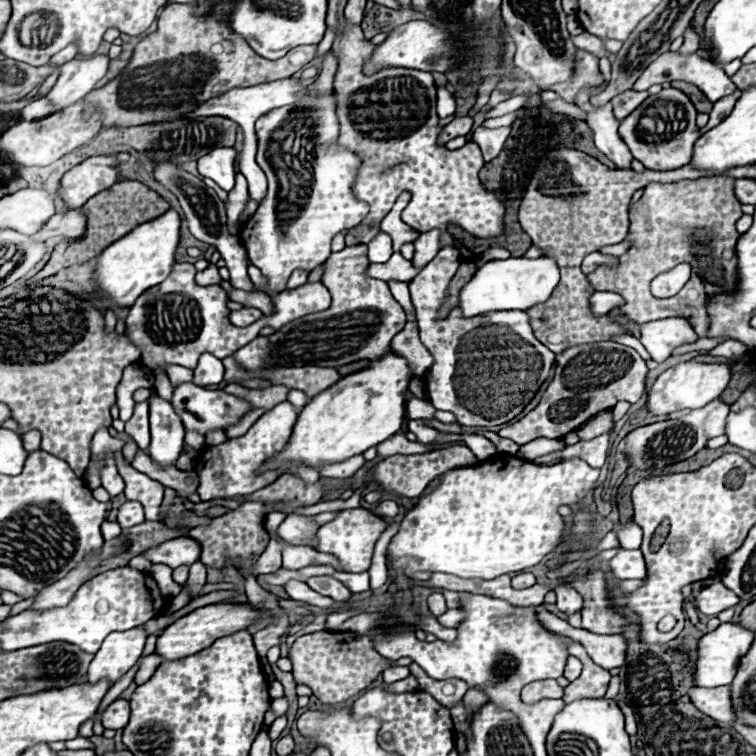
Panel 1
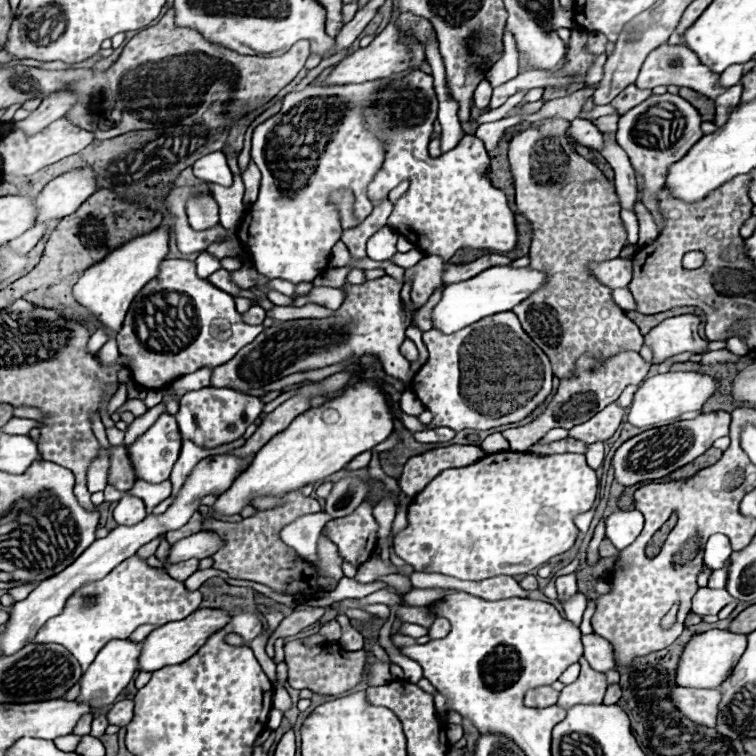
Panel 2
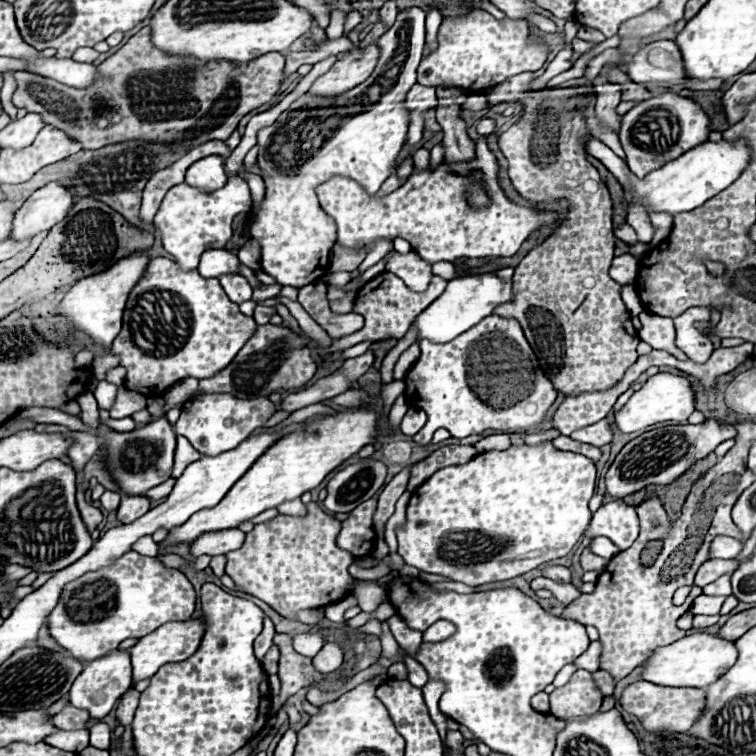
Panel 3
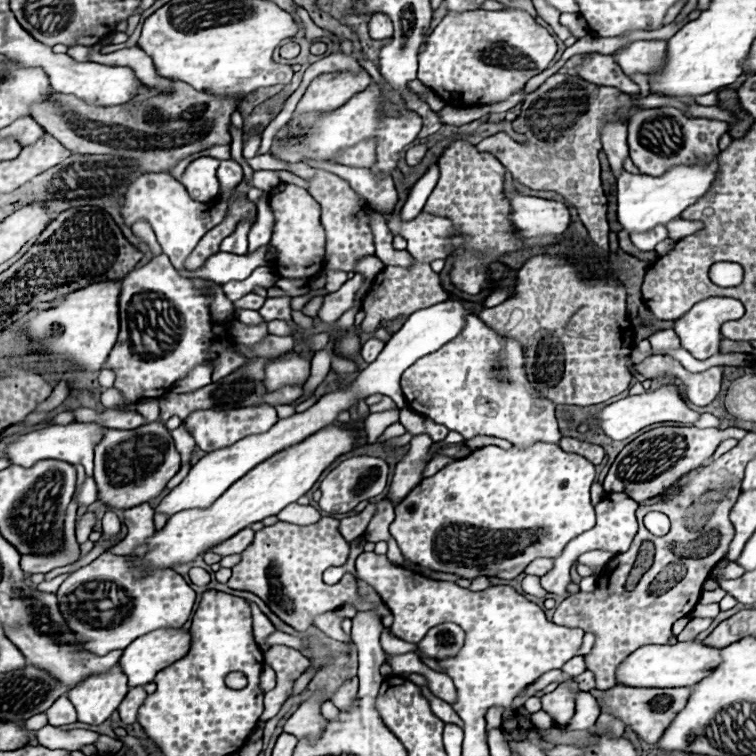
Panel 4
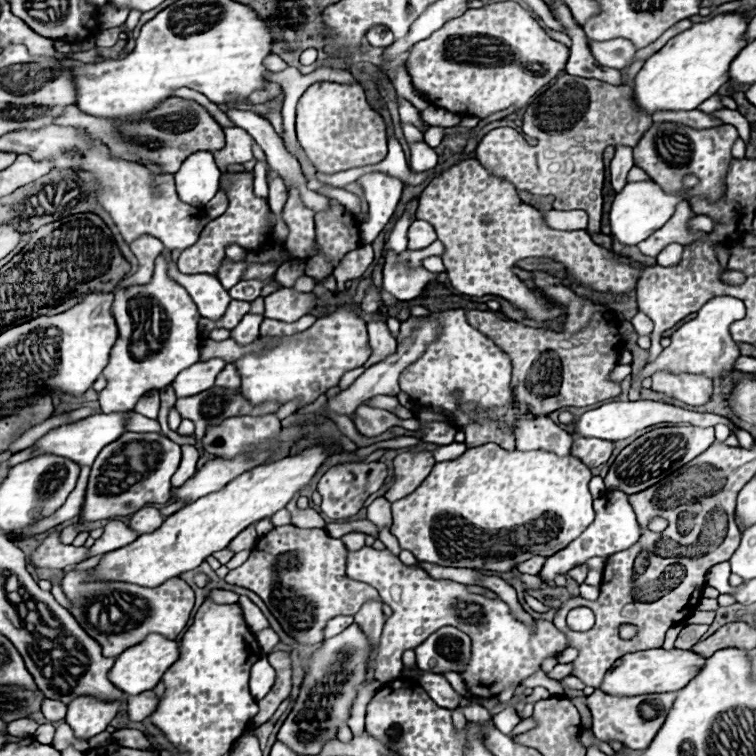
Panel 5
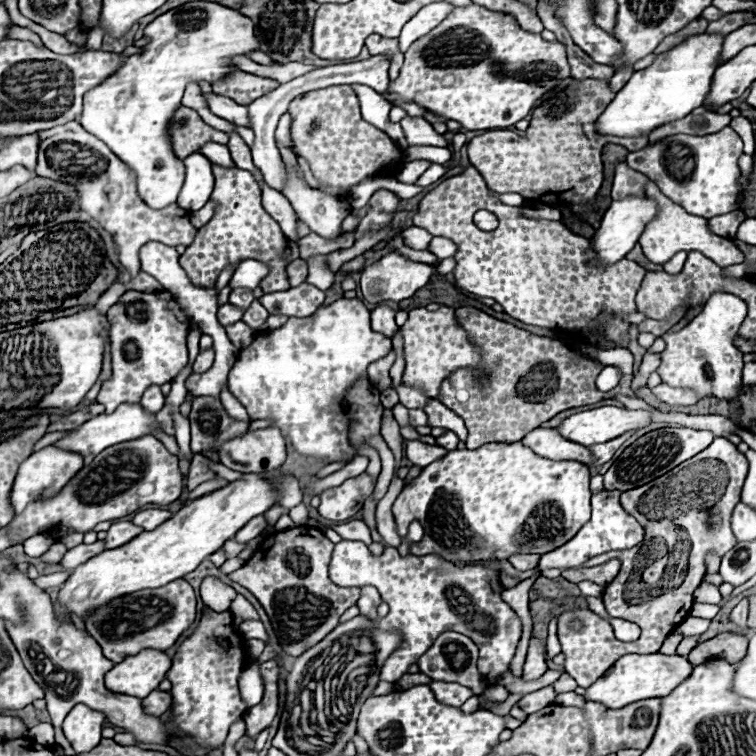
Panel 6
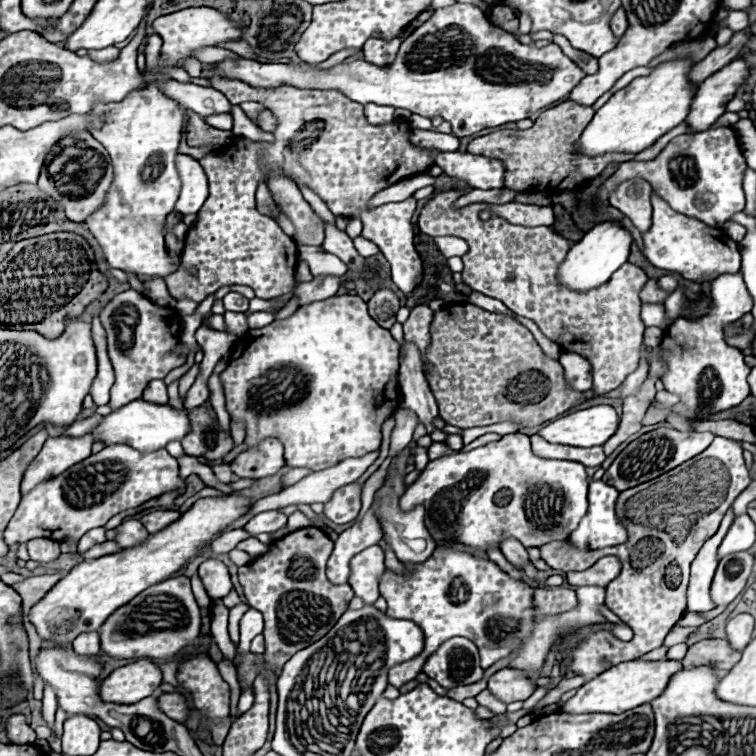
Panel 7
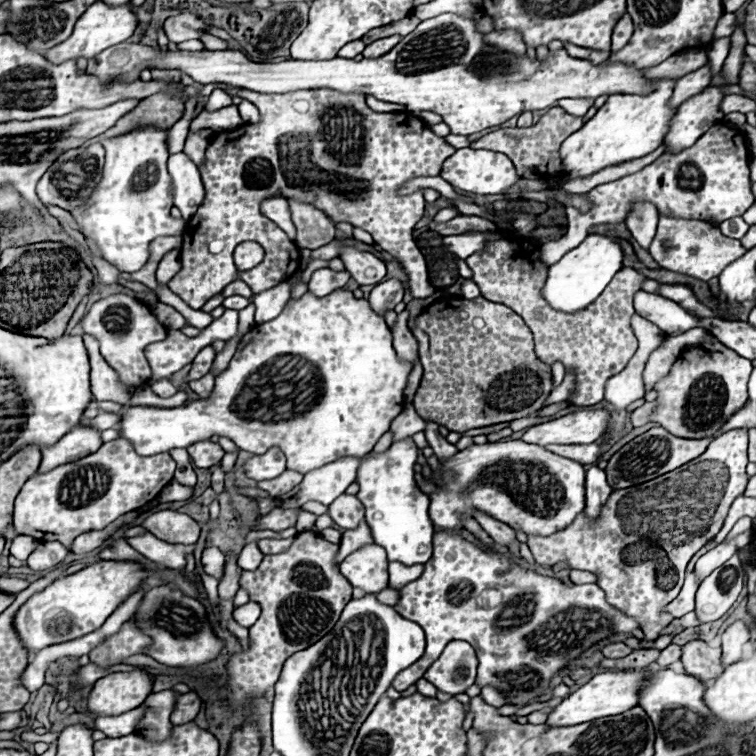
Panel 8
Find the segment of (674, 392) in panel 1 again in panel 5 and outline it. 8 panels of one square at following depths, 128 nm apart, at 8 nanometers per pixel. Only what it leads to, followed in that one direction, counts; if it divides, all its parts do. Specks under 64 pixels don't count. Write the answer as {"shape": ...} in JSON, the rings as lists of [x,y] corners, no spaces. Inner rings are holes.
{"shape":[[[628,400],[628,402],[610,402],[610,404],[604,404],[600,408],[584,412],[574,422],[574,434],[582,436],[582,438],[602,438],[602,440],[616,442],[616,440],[624,440],[624,438],[632,436],[634,432],[638,432],[646,426],[660,424],[660,422],[688,422],[692,426],[702,426],[702,428],[714,427],[720,422],[720,424],[728,426],[732,432],[738,430],[728,418],[722,418],[718,414],[708,414],[708,412],[700,414],[700,412],[684,410],[684,408],[678,408],[678,406],[672,406],[672,404],[654,402],[654,400],[636,400],[636,402]]]}

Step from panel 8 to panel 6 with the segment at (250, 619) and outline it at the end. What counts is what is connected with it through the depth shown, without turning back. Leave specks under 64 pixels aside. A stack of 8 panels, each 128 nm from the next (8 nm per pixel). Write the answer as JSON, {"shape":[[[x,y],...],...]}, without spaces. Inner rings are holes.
{"shape":[[[244,620],[238,630],[240,630],[240,634],[242,634],[246,640],[250,640],[250,638],[266,640],[266,638],[268,638],[268,636],[266,636],[266,630],[264,630],[264,624],[262,624],[260,620]]]}

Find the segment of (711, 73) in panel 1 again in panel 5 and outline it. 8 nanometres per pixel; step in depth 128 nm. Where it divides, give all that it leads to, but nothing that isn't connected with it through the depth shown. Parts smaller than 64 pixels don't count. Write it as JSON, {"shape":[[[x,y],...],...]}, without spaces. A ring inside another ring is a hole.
{"shape":[[[614,38],[610,42],[588,40],[588,46],[590,46],[594,58],[602,66],[616,68],[616,70],[622,70],[628,64],[632,64],[632,58],[634,58],[634,52],[636,52],[636,48],[632,46],[632,42],[626,42],[624,38]]]}

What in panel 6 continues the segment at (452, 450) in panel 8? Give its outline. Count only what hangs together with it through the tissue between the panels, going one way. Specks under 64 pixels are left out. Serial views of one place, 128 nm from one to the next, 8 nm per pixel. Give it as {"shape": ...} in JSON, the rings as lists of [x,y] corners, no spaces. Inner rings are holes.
{"shape":[[[404,382],[396,388],[396,392],[398,392],[398,396],[400,396],[400,404],[406,406],[406,408],[424,408],[424,406],[428,406],[428,402],[432,400],[430,396],[426,396],[426,394],[422,392],[422,388],[410,388],[410,386],[406,386]]]}

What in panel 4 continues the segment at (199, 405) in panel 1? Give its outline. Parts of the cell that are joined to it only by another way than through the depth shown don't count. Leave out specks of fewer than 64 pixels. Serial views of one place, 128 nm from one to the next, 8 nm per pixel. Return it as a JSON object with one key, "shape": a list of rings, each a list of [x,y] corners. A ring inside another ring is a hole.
{"shape":[[[262,404],[262,406],[254,406],[254,408],[236,408],[236,410],[216,410],[216,408],[198,410],[198,412],[192,412],[184,424],[192,432],[200,450],[214,452],[220,448],[228,448],[250,434],[262,434],[262,432],[270,430],[274,426],[274,422],[278,422],[274,406]]]}

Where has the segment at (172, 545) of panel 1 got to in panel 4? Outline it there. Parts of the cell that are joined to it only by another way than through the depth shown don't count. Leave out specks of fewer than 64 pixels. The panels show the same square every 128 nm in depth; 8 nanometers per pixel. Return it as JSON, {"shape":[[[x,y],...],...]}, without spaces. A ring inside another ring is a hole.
{"shape":[[[246,528],[246,530],[240,530],[240,534],[234,534],[234,538],[228,538],[226,542],[222,542],[220,546],[214,546],[214,552],[220,556],[240,554],[242,550],[246,550],[246,546],[250,546],[252,540],[254,540],[254,530]]]}

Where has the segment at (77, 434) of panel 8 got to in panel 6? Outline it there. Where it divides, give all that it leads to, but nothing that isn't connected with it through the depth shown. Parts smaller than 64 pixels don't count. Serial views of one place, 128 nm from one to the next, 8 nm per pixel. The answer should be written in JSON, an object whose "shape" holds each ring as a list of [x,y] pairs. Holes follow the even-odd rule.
{"shape":[[[46,446],[38,452],[34,452],[28,460],[22,462],[16,482],[14,482],[14,490],[12,490],[12,504],[14,504],[14,512],[20,514],[28,502],[36,500],[36,498],[48,498],[54,496],[56,492],[62,490],[62,486],[66,486],[66,482],[84,466],[84,458],[80,454],[70,454],[70,450],[58,450],[56,446]]]}

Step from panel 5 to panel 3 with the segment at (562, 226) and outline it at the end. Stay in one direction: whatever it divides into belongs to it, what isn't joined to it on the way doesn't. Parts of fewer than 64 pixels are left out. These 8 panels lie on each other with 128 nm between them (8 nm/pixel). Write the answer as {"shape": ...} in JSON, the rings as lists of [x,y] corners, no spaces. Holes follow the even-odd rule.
{"shape":[[[476,140],[476,160],[474,162],[466,162],[466,164],[440,164],[434,172],[430,170],[422,170],[422,172],[414,172],[406,184],[398,190],[394,190],[388,196],[374,196],[374,194],[342,194],[342,202],[339,202],[339,189],[348,190],[351,185],[356,185],[352,179],[336,176],[328,182],[322,182],[320,186],[316,186],[316,196],[322,210],[336,222],[336,244],[348,248],[348,250],[362,250],[362,252],[370,252],[372,244],[378,240],[394,240],[394,238],[404,238],[412,244],[412,250],[428,264],[434,262],[452,262],[454,258],[466,256],[466,258],[486,258],[486,256],[514,256],[518,252],[518,248],[522,246],[522,242],[536,230],[542,228],[552,228],[558,224],[560,216],[554,210],[540,210],[536,206],[520,206],[516,202],[512,202],[504,190],[498,184],[498,162],[496,156],[488,150],[486,140]],[[472,170],[480,170],[480,176],[486,182],[486,188],[490,190],[492,196],[492,204],[486,210],[470,210],[470,206],[466,204],[466,186],[470,182],[470,172]]]}

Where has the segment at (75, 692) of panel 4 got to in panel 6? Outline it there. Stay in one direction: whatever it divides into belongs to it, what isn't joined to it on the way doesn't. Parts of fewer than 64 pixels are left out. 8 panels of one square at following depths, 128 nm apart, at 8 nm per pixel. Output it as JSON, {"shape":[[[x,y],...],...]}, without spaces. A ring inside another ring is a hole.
{"shape":[[[80,704],[70,710],[62,728],[64,728],[64,734],[66,734],[68,742],[72,744],[74,752],[84,754],[100,744],[102,724],[104,724],[102,712],[88,710],[86,706]]]}

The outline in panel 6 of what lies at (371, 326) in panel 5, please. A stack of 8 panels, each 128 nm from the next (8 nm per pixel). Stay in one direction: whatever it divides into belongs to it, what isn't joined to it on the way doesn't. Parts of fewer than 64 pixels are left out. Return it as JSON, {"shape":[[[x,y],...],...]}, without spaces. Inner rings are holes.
{"shape":[[[378,304],[372,310],[372,328],[376,332],[382,332],[388,338],[392,338],[396,334],[396,330],[398,330],[398,326],[394,322],[394,314],[396,314],[394,306],[390,306],[390,304]],[[392,350],[386,358],[376,360],[376,362],[368,368],[368,376],[370,376],[370,382],[372,382],[372,384],[376,384],[378,388],[390,386],[390,376],[388,376],[388,370],[390,370],[390,366],[392,366],[394,358],[396,358],[396,354],[394,354],[394,350]]]}

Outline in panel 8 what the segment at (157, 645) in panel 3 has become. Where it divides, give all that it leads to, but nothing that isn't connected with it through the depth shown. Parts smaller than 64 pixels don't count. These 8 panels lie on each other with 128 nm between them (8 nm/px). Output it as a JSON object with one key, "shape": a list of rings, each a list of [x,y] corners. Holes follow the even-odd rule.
{"shape":[[[112,672],[100,678],[88,694],[88,712],[120,716],[138,708],[152,692],[152,682],[142,672]]]}

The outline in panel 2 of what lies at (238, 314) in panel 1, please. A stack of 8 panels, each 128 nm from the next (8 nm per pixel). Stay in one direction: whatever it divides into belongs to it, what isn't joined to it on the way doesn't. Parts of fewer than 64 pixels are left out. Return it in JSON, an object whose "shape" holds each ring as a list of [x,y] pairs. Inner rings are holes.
{"shape":[[[256,304],[256,306],[252,306],[248,312],[244,312],[242,318],[244,318],[244,322],[248,322],[248,324],[262,324],[264,318],[266,318],[266,310]]]}

